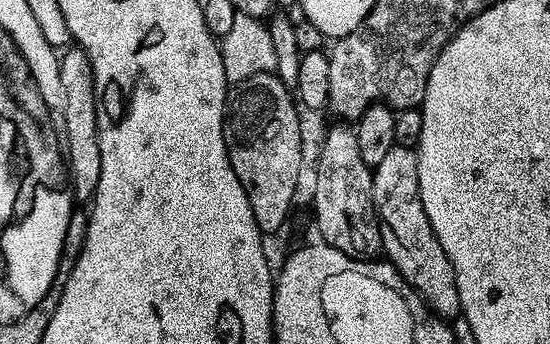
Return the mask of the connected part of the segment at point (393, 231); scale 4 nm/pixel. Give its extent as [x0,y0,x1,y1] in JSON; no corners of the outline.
[372,145,461,321]

